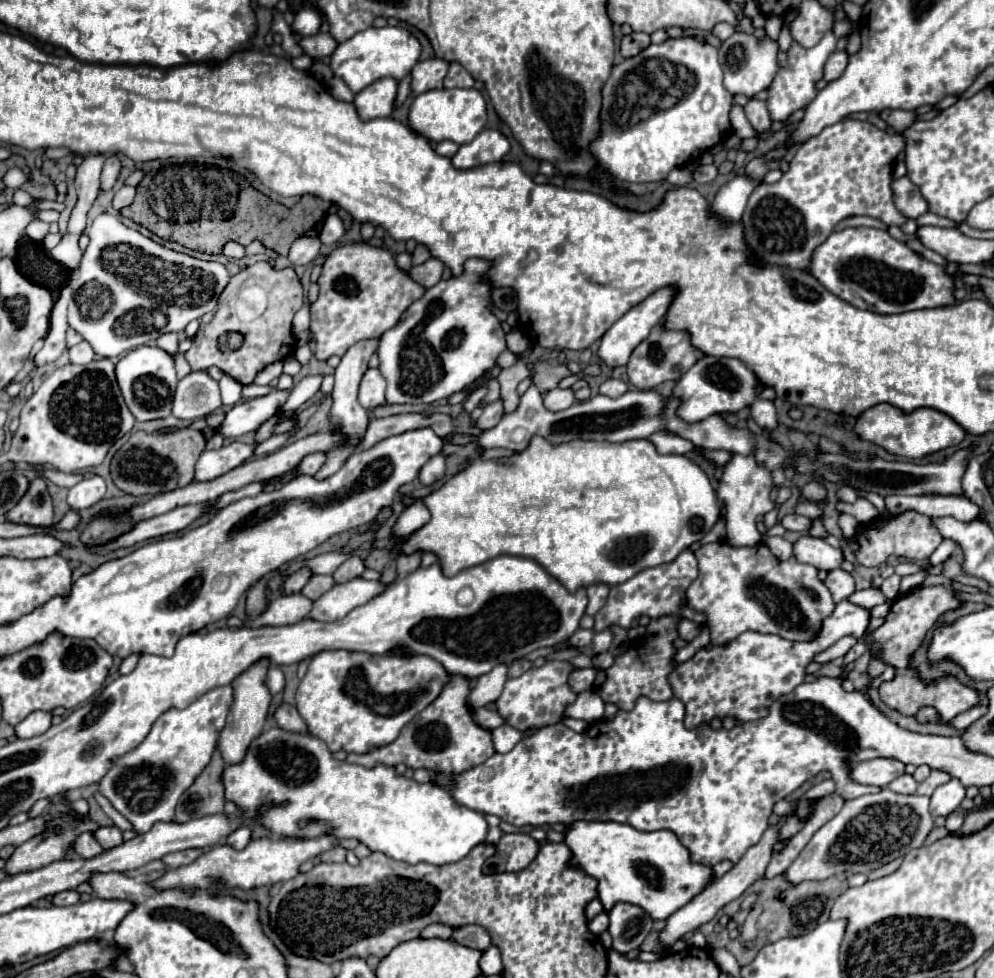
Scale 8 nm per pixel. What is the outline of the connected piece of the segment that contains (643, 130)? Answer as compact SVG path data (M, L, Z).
M670 38L664 44L656 44L656 46L652 44L646 50L642 50L642 54L638 54L634 58L628 58L622 64L614 66L612 74L610 74L610 78L608 78L604 90L602 90L602 96L604 96L602 114L600 114L600 118L602 118L602 130L600 130L600 136L592 142L592 152L596 154L600 166L604 170L608 170L616 180L622 180L622 182L656 182L656 180L664 180L672 168L684 168L690 162L694 162L702 152L710 150L712 146L722 144L730 136L730 132L732 132L728 112L730 112L732 98L734 98L724 88L722 78L724 78L724 72L722 72L720 62L718 62L718 50L712 48L712 46L708 46L708 42L698 40L698 38Z

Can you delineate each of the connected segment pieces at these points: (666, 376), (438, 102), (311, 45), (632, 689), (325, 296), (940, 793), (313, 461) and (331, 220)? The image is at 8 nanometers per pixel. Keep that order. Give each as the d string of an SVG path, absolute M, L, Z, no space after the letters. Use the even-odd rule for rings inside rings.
M664 324L652 328L650 336L636 346L628 360L628 378L638 390L652 390L666 380L678 380L694 362L698 362L704 354L692 346L690 334L686 330L670 330Z
M452 88L452 90L428 90L414 98L410 108L410 126L428 140L442 142L452 140L456 144L472 142L486 126L486 100L476 88Z
M316 34L314 38L304 38L304 40L300 40L300 44L302 44L302 48L304 48L304 52L308 54L308 56L312 56L314 60L318 60L318 58L324 58L324 56L330 56L334 50L336 50L336 46L338 46L338 42L330 36L330 34Z
M662 616L656 620L650 620L646 636L640 644L630 644L630 648L622 654L616 656L614 666L606 670L606 682L596 688L600 698L604 702L614 702L621 710L632 710L634 702L640 696L648 696L652 700L666 700L672 698L672 688L666 682L666 674L670 674L670 670L674 670L674 660L672 656L676 654L676 648L672 646L672 642L676 640L676 624L680 622L680 618L674 616Z
M366 242L358 244L344 244L338 246L324 262L322 274L318 278L318 300L310 306L310 340L314 342L314 356L318 360L328 360L330 356L344 356L350 346L354 346L360 340L372 340L380 338L386 330L390 330L402 312L424 296L426 288L414 282L404 270L400 270L394 262L394 256L384 248L374 248Z
M952 778L950 782L938 786L930 796L930 814L932 816L952 814L960 806L964 796L966 796L966 788L958 782L958 778Z
M312 452L312 454L308 454L302 462L300 462L300 474L308 474L308 476L314 476L318 470L320 470L320 466L324 464L324 460L326 460L326 454L324 452Z
M330 214L326 216L324 220L324 226L320 230L320 240L322 244L336 244L344 234L344 226L342 226L342 220L336 216L336 214Z

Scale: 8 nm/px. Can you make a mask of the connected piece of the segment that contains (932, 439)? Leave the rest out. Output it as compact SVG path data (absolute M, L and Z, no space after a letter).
M874 406L874 410L866 410L862 418L858 418L854 428L862 440L876 442L878 446L886 448L892 454L906 456L906 458L922 458L940 450L946 450L950 446L956 446L964 440L966 432L946 414L930 408L914 410L914 414L898 414L894 406Z

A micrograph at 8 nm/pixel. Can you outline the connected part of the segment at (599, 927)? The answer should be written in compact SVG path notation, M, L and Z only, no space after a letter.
M606 912L596 914L594 920L588 924L588 928L590 928L594 934L602 934L602 932L608 928L608 914L606 914Z

